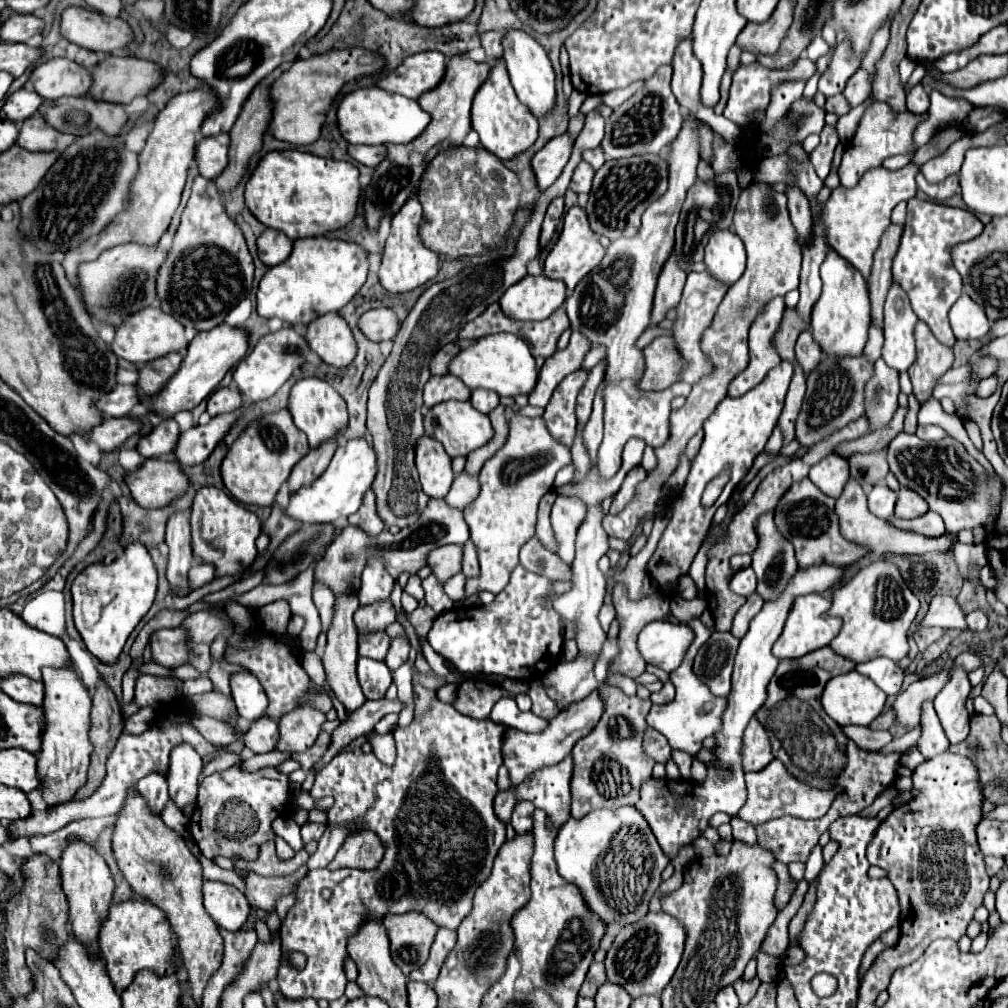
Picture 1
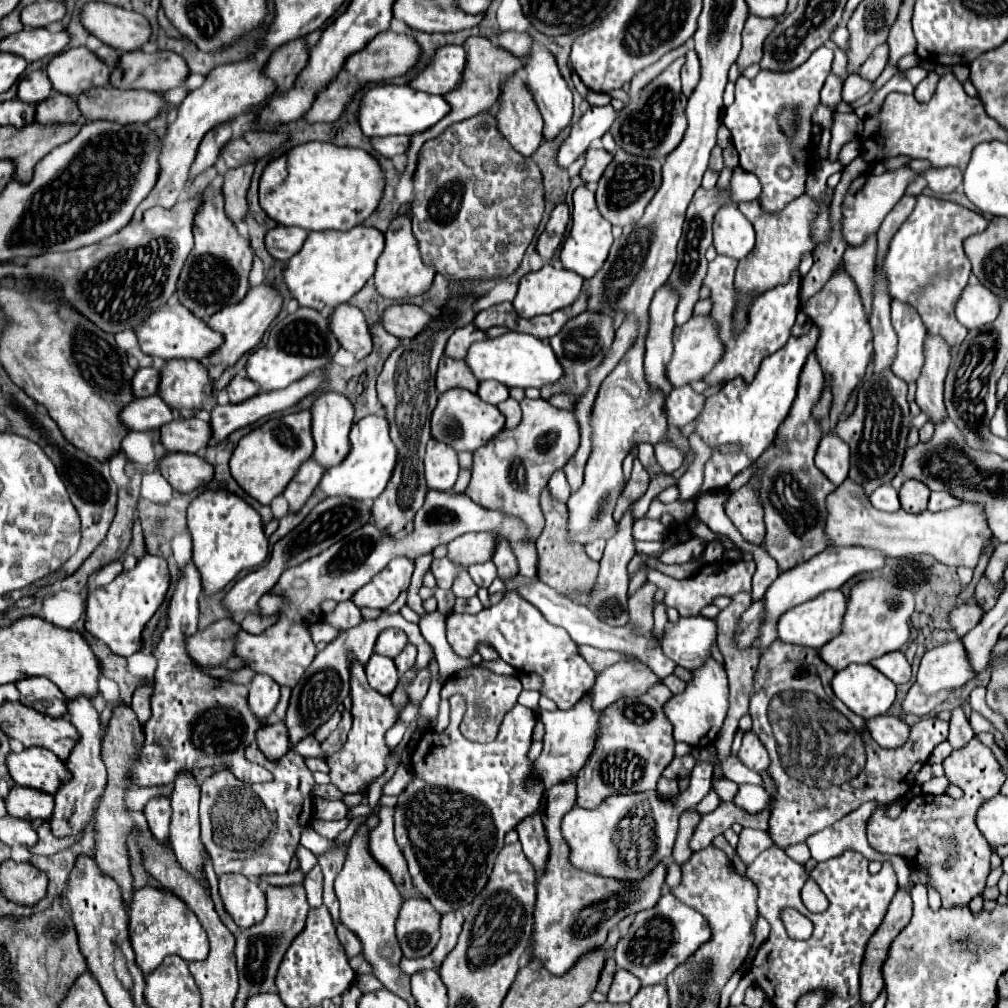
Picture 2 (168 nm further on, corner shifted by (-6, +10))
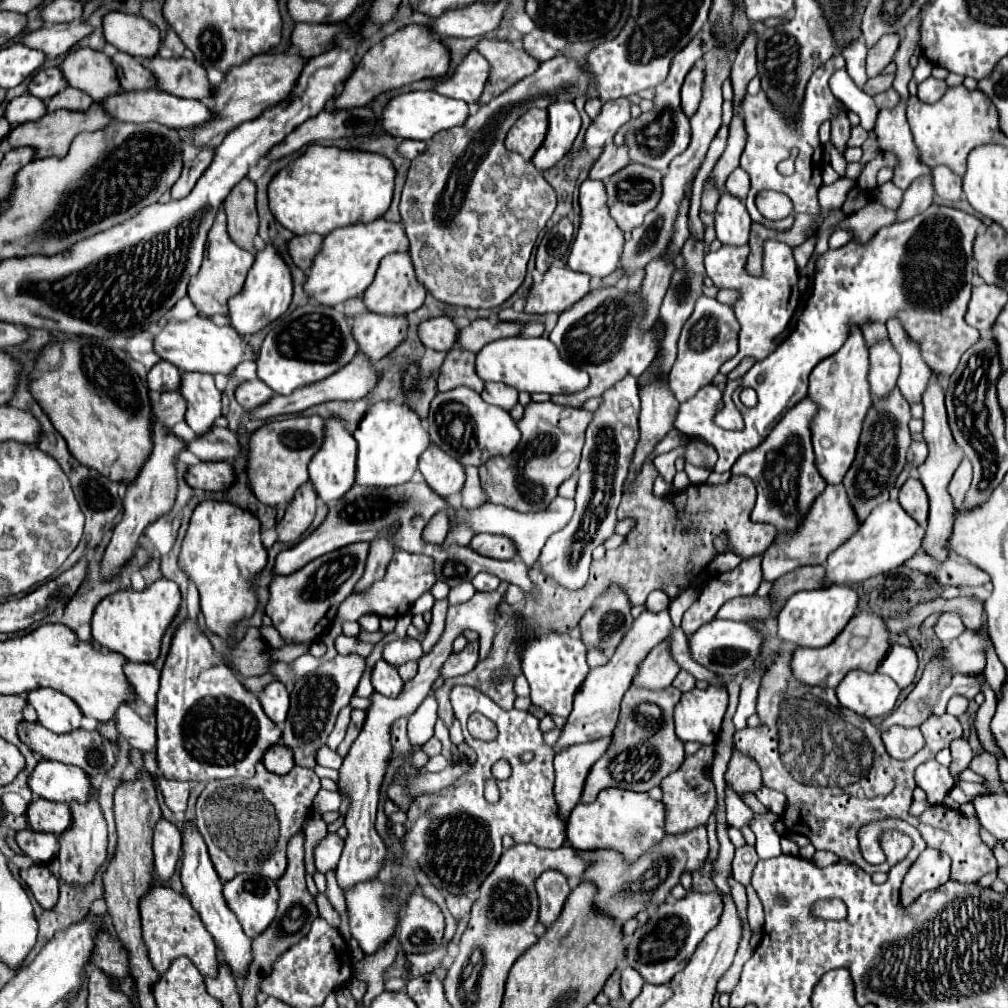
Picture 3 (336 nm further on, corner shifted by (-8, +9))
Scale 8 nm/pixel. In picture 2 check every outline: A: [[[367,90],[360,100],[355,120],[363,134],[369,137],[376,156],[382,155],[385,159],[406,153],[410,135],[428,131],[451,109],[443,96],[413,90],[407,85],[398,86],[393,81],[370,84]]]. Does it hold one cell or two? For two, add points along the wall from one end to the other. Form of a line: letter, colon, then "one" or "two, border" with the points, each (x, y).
A: two, border (409, 136), (407, 134), (390, 134), (369, 137)

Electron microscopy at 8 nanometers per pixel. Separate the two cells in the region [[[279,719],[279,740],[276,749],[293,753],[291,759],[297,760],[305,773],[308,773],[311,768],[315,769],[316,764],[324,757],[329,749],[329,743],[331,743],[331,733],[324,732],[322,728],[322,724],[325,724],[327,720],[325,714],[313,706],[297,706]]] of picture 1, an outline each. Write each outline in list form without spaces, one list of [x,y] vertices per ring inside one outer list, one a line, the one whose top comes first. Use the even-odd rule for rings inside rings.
[[[309,705],[297,706],[279,719],[279,740],[276,749],[287,753],[301,753],[311,748],[323,732],[322,724],[325,724],[327,720],[323,712]]]
[[[323,731],[311,748],[308,748],[305,752],[293,753],[291,759],[297,760],[301,764],[301,769],[308,773],[311,768],[315,769],[318,761],[324,757],[329,749],[329,743],[331,743],[331,733]]]

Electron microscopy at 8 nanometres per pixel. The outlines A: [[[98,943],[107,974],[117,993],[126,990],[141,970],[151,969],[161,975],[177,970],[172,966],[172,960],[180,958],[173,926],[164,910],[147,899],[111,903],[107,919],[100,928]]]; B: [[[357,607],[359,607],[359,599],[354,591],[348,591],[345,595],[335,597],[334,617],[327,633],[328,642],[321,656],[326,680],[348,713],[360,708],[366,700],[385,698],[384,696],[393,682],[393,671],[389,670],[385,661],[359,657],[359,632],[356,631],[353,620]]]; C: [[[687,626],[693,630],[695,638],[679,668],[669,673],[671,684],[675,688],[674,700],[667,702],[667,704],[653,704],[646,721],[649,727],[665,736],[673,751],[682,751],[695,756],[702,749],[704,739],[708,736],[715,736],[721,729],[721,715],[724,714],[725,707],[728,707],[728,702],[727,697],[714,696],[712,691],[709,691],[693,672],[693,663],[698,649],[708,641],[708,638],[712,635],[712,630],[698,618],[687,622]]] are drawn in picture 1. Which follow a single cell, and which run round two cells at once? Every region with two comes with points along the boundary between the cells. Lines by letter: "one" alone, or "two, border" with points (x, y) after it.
A: one
B: two, border (359, 657), (356, 660), (356, 677), (361, 692), (366, 699)
C: one

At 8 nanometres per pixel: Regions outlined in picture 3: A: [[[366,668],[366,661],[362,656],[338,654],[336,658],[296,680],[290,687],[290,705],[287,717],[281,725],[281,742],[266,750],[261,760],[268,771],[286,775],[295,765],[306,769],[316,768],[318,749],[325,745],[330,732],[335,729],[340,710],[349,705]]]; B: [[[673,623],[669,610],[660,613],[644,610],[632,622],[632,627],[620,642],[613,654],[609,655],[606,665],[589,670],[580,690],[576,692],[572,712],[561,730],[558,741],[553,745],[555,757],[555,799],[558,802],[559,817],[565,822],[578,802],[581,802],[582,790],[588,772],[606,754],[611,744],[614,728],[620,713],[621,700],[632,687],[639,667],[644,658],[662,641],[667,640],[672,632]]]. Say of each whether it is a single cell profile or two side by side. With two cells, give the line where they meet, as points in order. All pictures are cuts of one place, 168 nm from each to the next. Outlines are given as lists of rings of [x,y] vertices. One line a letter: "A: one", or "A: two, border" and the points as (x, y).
A: two, border (280, 743), (291, 751), (292, 760), (295, 764)
B: two, border (611, 736), (600, 736), (593, 740), (569, 744), (555, 752)

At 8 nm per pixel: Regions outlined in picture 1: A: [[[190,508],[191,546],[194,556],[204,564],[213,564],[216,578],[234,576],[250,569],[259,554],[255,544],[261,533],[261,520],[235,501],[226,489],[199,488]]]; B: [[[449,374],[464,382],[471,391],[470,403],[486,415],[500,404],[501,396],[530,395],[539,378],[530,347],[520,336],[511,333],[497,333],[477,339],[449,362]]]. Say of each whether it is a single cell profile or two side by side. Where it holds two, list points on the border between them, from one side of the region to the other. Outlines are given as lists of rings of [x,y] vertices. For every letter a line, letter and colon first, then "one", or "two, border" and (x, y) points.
A: one
B: two, border (471, 391), (476, 388), (492, 389), (500, 397)

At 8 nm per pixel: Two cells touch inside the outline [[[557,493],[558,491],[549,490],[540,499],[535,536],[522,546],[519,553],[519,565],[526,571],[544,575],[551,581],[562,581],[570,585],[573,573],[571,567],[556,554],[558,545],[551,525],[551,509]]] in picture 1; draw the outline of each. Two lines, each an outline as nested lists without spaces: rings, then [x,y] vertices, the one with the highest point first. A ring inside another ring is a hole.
[[[549,490],[540,499],[537,510],[537,523],[535,526],[535,536],[542,543],[546,550],[556,553],[558,548],[553,526],[551,525],[551,509],[558,491]]]
[[[536,536],[522,546],[519,553],[519,565],[523,566],[526,571],[544,575],[551,581],[571,584],[573,577],[571,567],[565,564],[556,553],[546,550]]]

